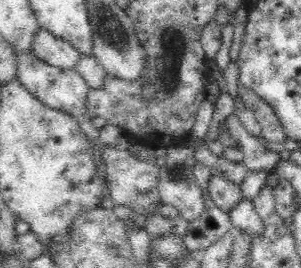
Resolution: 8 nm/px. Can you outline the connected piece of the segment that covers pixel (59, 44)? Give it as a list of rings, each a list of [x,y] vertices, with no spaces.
[[[40,29],[35,35],[32,53],[37,59],[51,67],[58,67],[63,71],[75,69],[81,56],[74,46],[66,41],[55,39],[55,36]]]

